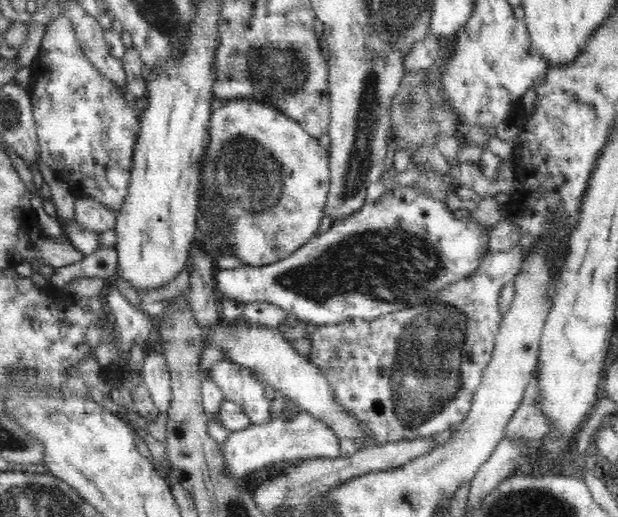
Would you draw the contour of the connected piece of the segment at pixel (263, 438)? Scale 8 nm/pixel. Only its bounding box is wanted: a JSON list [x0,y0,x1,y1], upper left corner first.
[222,410,340,481]

